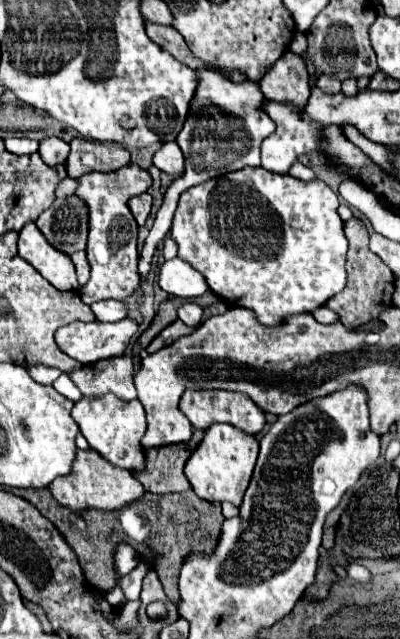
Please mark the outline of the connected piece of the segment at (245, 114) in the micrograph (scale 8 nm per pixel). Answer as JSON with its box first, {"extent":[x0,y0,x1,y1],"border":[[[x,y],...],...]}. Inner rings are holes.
{"extent":[139,70,275,280],"border":[[[201,70],[199,88],[191,100],[191,110],[185,120],[183,130],[177,136],[177,144],[183,150],[185,156],[185,170],[181,176],[177,176],[165,190],[163,204],[155,216],[153,228],[141,248],[139,254],[139,276],[141,280],[147,278],[153,262],[153,254],[159,246],[159,242],[169,234],[173,212],[177,208],[177,200],[181,192],[187,188],[211,180],[215,176],[241,170],[245,166],[259,166],[259,148],[261,142],[275,130],[273,120],[259,108],[263,102],[263,94],[259,90],[257,82],[243,82],[233,84],[225,76],[209,70]]]}

